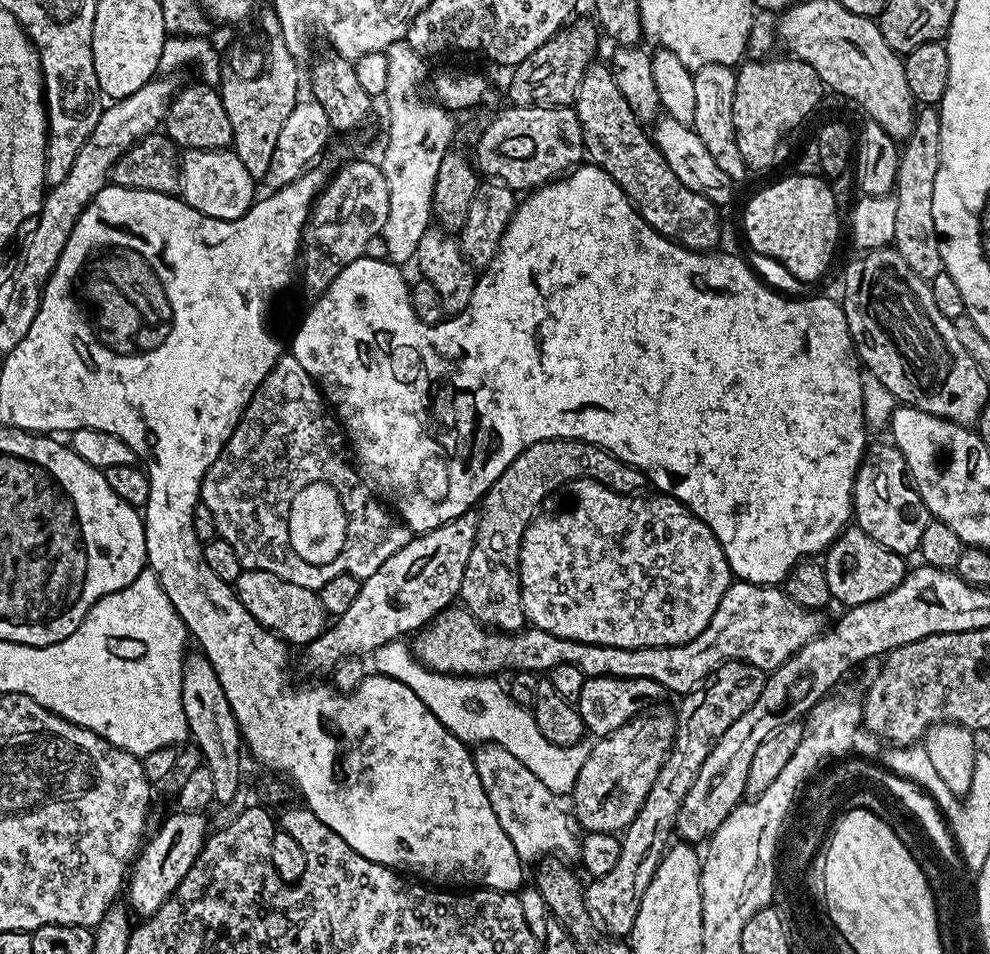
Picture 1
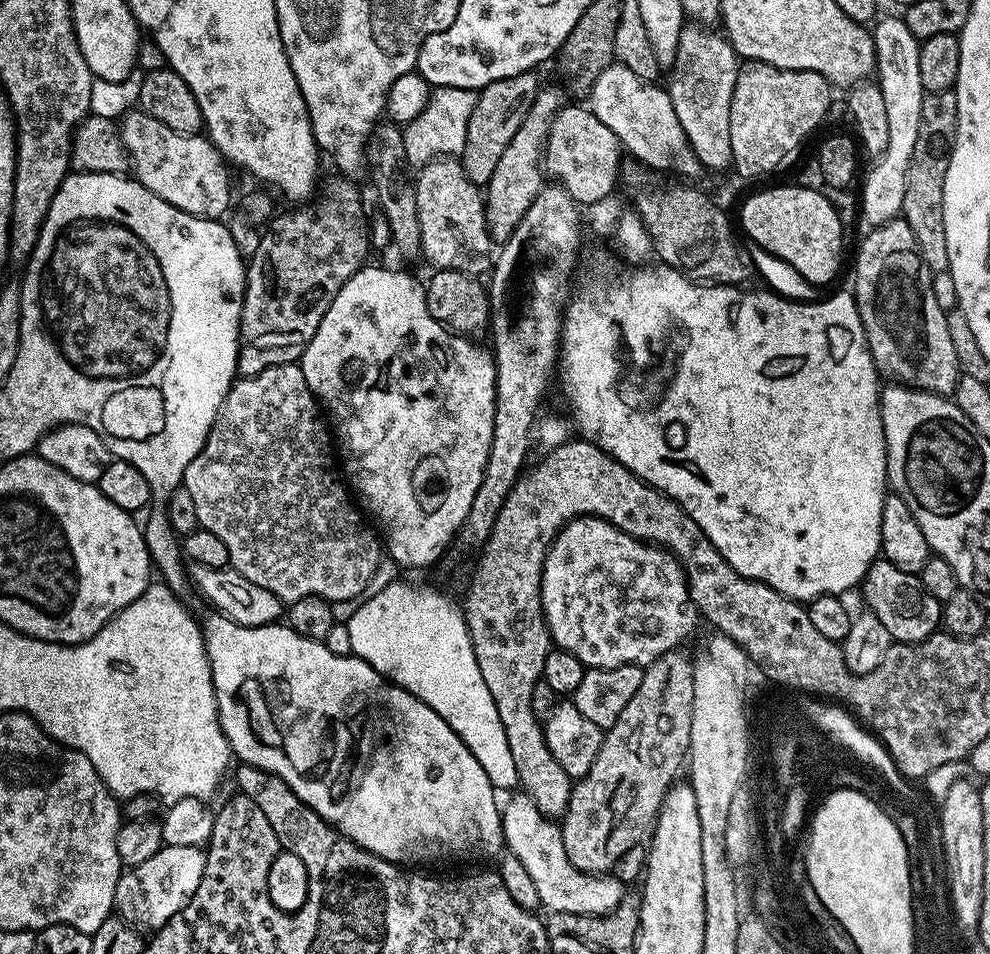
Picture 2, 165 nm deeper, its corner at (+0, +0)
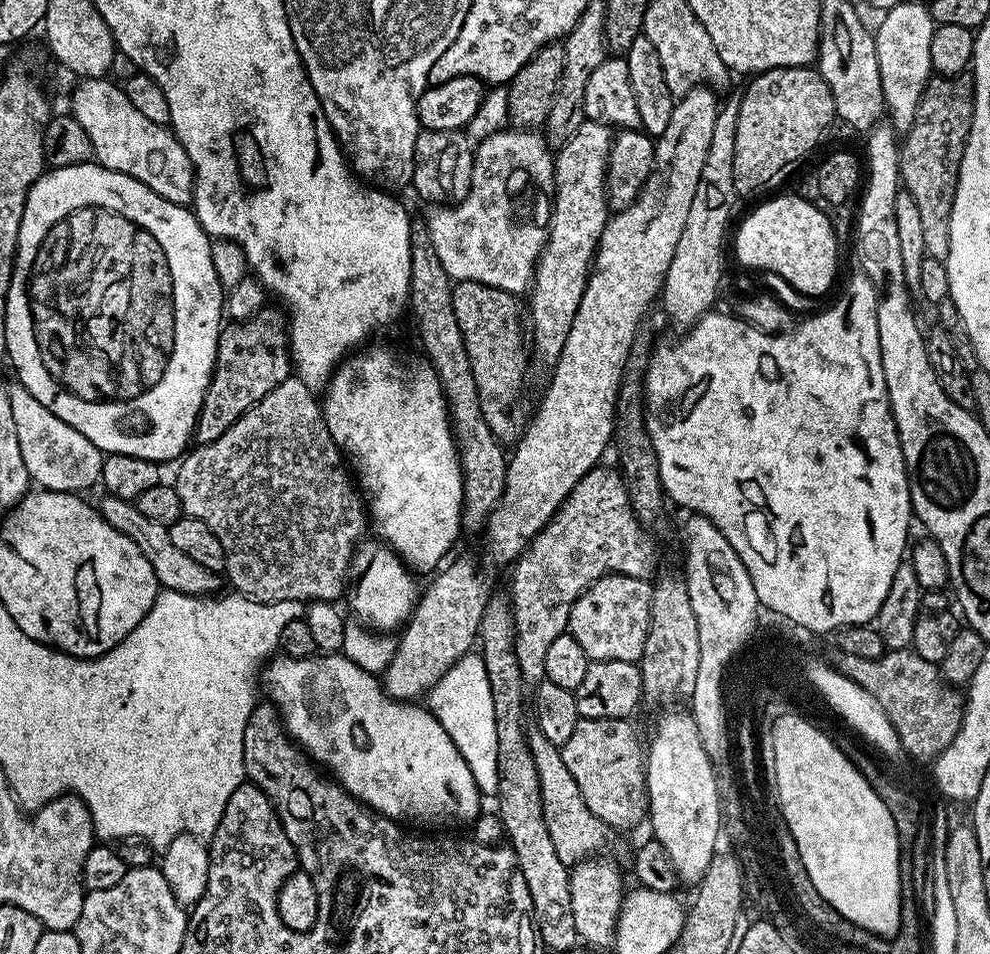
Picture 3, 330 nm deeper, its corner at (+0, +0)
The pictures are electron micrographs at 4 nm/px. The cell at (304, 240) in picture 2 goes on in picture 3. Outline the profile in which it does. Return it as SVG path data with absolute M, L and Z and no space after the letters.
M271 306L263 307L256 316L246 321L232 322L229 325L229 328L227 325L221 331L212 381L196 419L194 440L197 445L209 444L222 438L222 434L226 434L226 430L230 430L238 418L242 418L242 414L266 398L274 386L289 379L294 368L285 317L281 313L279 316Z

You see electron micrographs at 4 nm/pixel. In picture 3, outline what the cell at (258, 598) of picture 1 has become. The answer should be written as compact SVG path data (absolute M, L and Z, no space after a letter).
M105 495L103 499L98 504L100 515L106 518L106 522L110 522L110 526L114 526L114 530L126 534L126 538L130 538L130 542L134 542L134 546L138 546L142 554L146 554L146 562L150 562L161 589L169 588L178 594L191 596L211 596L221 591L221 573L206 570L206 566L198 566L198 562L192 561L185 552L176 549L166 526L158 526L158 522L145 518L131 500L109 495Z

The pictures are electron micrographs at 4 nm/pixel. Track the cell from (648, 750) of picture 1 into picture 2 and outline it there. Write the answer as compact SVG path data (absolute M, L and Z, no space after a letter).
M673 650L647 665L642 686L638 686L634 698L626 702L626 710L618 714L618 722L606 729L598 758L594 758L594 766L590 766L581 780L573 783L572 797L564 811L560 833L566 846L566 858L578 870L593 874L611 873L618 858L622 858L630 846L641 843L651 833L664 795L673 787L677 779L675 776L682 772L688 756L690 722L694 710L693 663L693 657L688 657L684 650Z

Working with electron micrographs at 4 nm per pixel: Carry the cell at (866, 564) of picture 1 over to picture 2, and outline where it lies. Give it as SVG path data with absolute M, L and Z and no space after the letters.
M877 558L864 575L862 585L867 611L872 612L897 644L921 644L942 624L942 604L926 590L915 572L898 570L889 560Z

